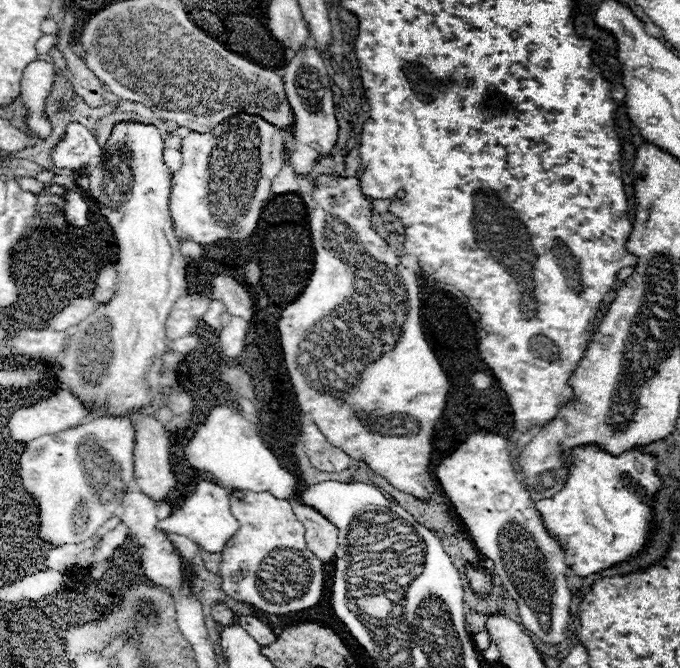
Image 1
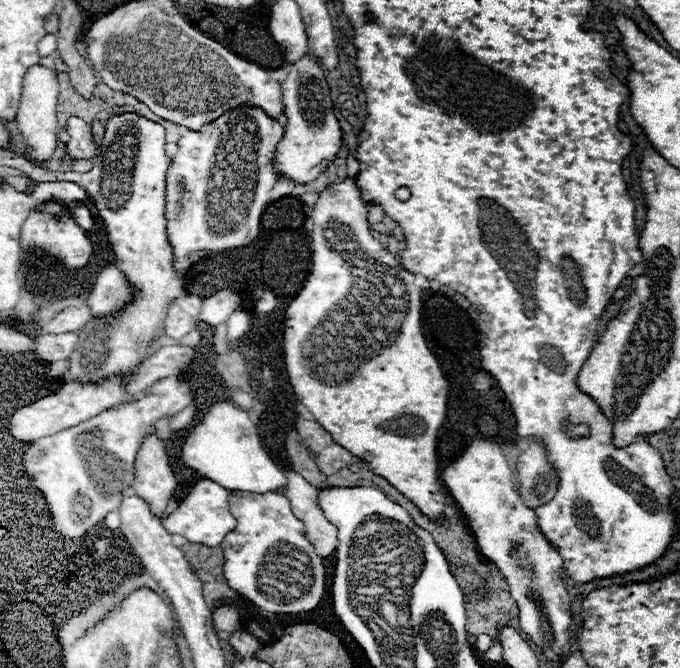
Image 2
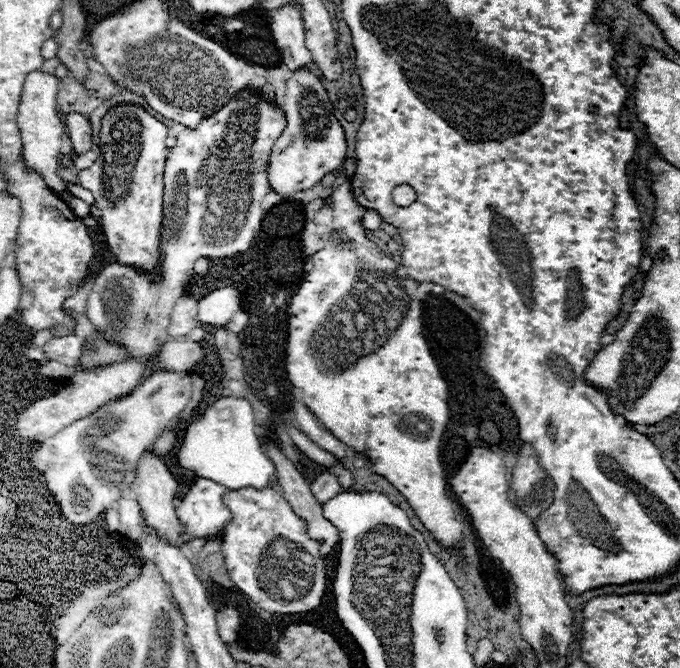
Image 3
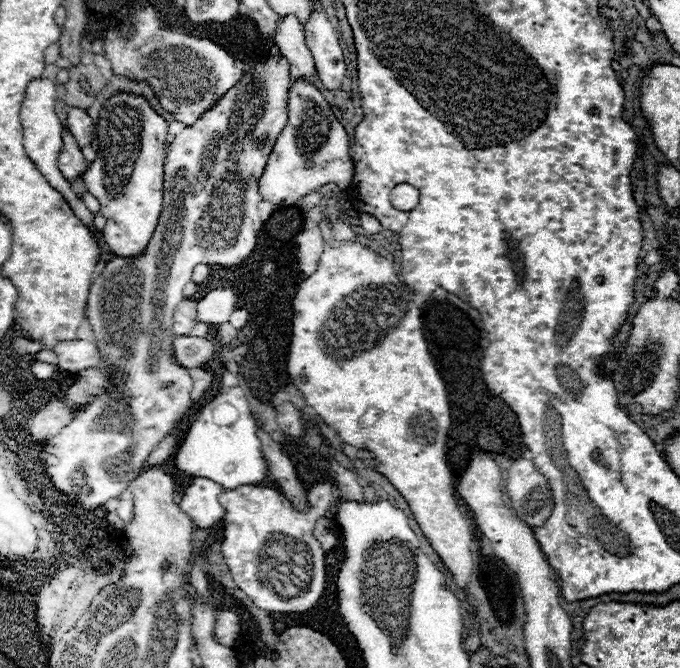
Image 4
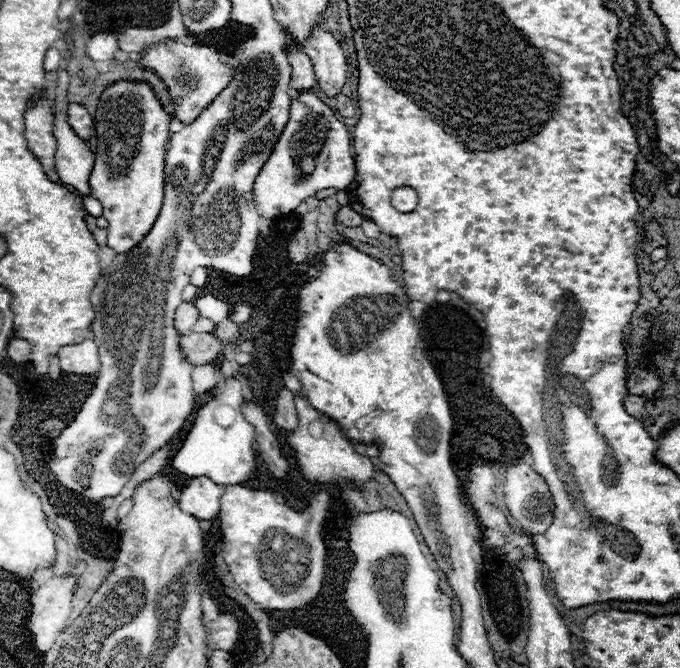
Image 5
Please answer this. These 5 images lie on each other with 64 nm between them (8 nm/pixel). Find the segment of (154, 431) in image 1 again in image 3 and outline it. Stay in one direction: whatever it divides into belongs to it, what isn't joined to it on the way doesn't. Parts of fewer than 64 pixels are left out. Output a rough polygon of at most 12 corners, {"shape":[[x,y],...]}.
{"shape":[[162,458],[138,464],[130,490],[144,522],[172,546],[184,526],[172,504],[176,480]]}

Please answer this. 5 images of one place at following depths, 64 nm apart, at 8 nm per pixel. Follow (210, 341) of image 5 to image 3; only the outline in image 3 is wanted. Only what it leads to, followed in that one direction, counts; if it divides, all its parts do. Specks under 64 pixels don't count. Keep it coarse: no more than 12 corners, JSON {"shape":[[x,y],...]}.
{"shape":[[172,340],[154,366],[188,372],[204,356],[200,342]]}

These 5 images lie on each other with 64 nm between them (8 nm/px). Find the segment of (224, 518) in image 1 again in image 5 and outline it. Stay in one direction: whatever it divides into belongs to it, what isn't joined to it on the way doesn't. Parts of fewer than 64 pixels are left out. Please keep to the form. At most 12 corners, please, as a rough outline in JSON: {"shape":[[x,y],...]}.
{"shape":[[206,476],[192,478],[178,504],[200,520],[220,514],[224,486]]}

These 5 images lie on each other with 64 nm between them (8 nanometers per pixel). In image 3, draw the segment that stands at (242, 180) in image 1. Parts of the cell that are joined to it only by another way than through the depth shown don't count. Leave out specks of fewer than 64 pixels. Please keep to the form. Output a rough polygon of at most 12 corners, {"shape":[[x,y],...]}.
{"shape":[[242,90],[164,168],[160,276],[108,264],[88,318],[132,360],[170,340],[198,258],[246,252],[286,126]]}

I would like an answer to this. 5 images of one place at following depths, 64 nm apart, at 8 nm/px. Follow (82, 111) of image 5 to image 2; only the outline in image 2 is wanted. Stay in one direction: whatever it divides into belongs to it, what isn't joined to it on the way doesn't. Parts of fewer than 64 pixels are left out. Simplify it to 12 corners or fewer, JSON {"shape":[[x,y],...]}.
{"shape":[[70,116],[68,158],[92,158],[96,144],[82,118]]}

